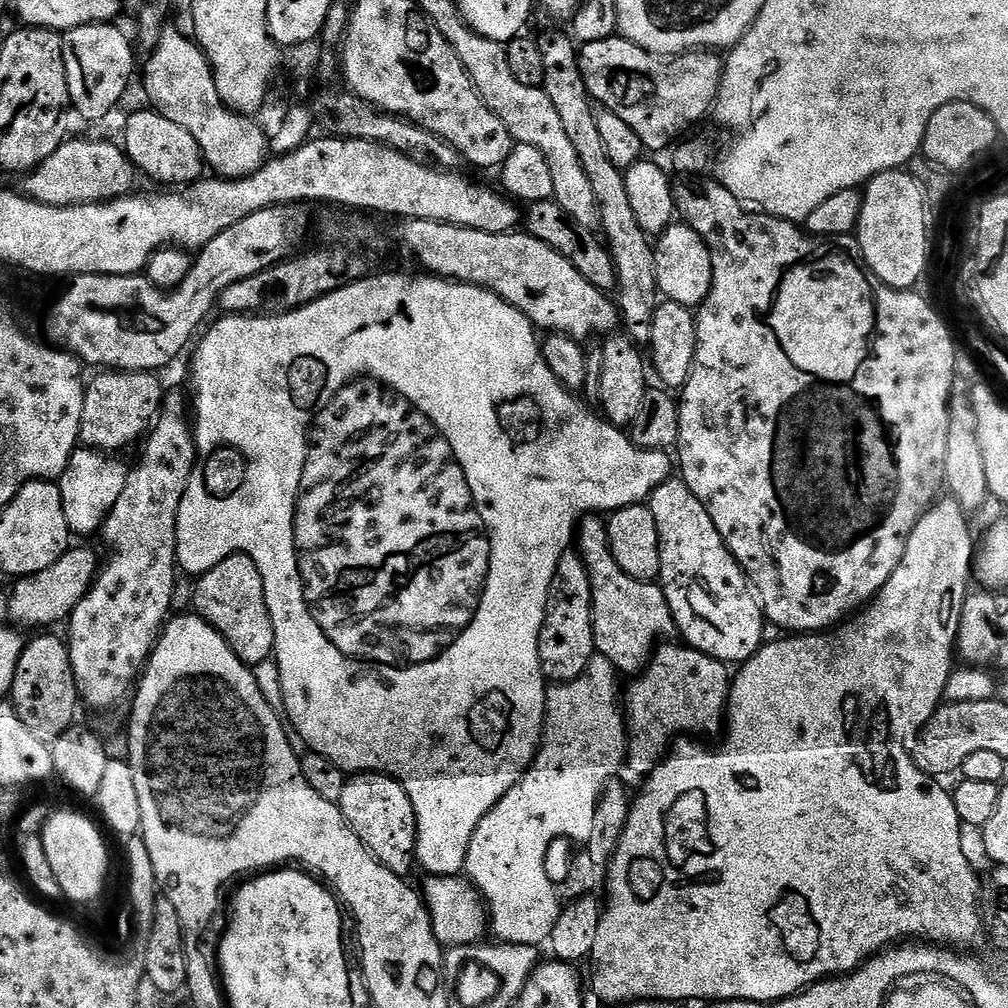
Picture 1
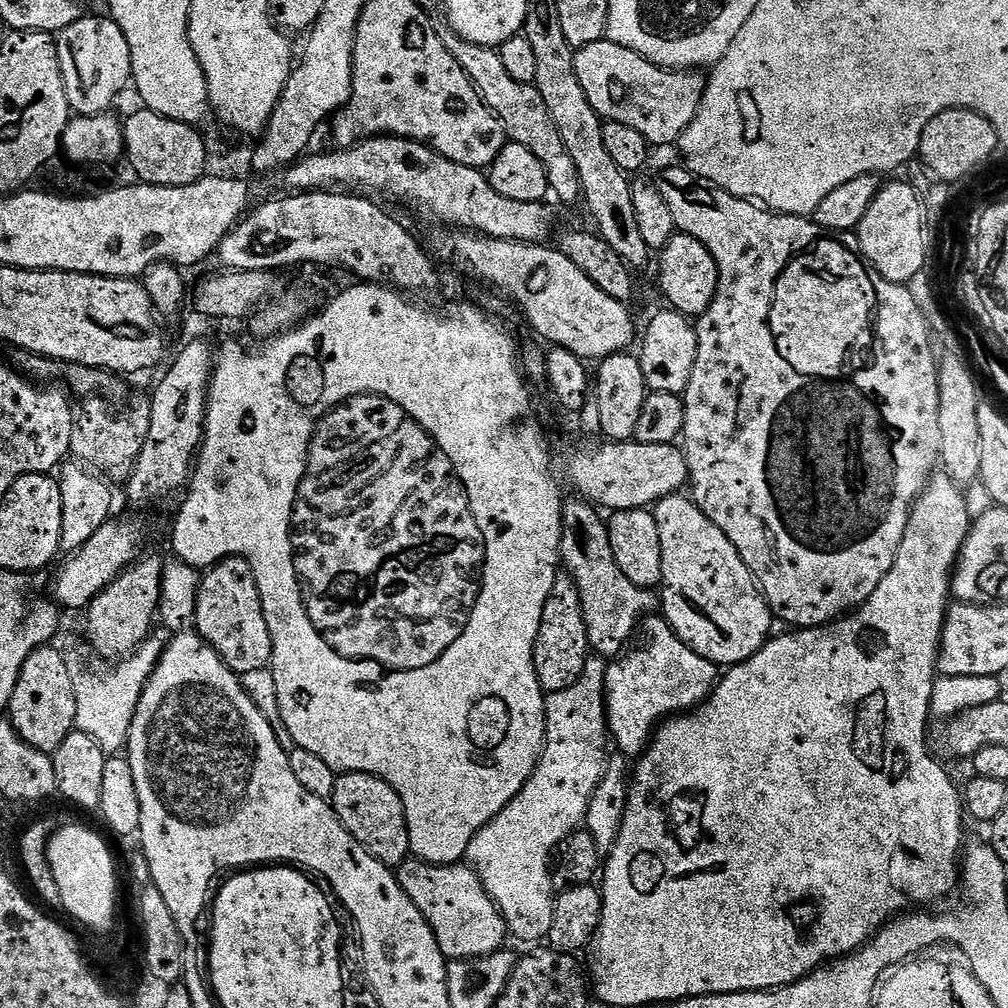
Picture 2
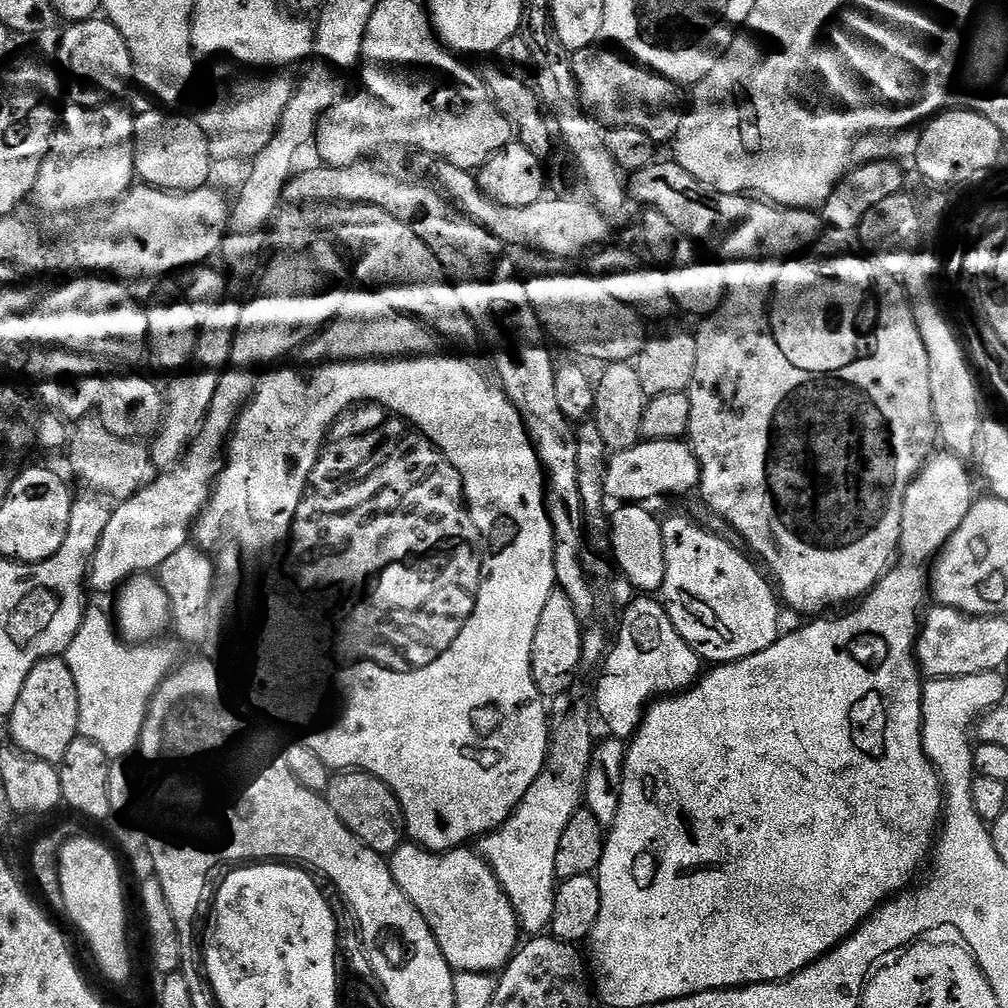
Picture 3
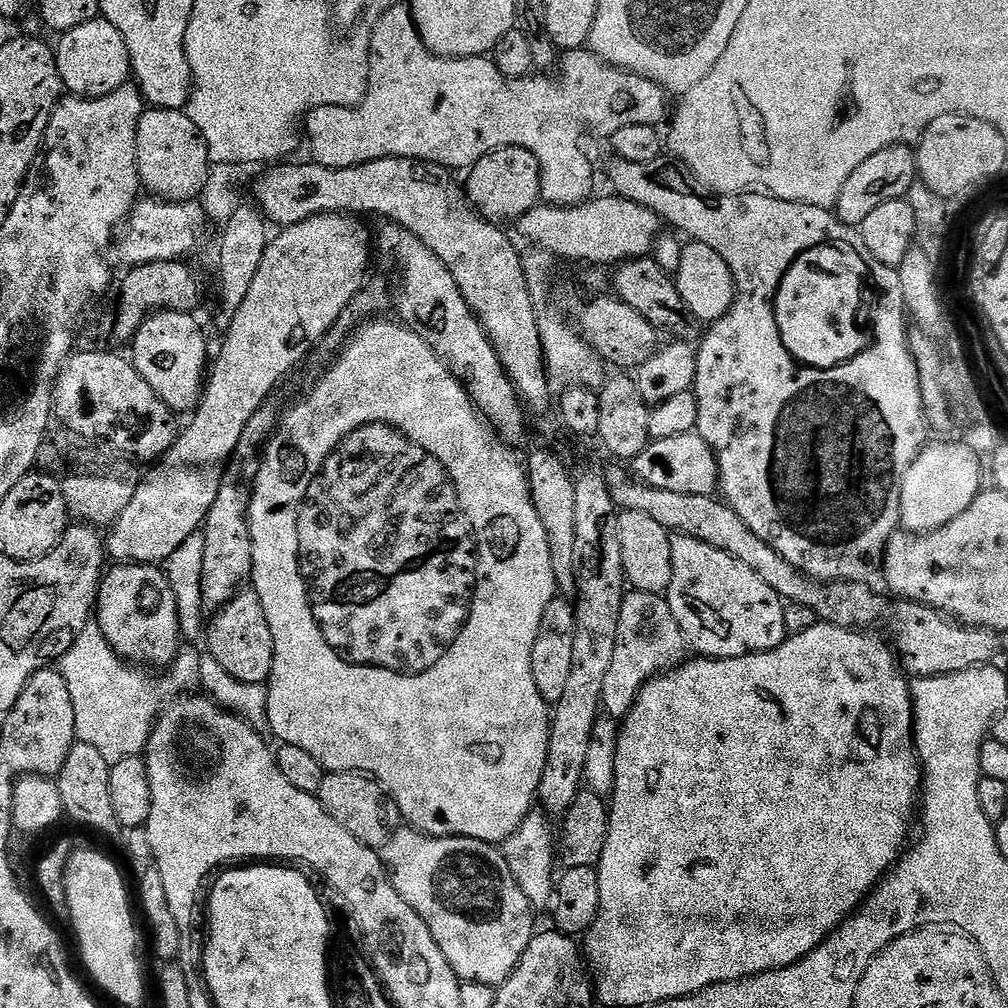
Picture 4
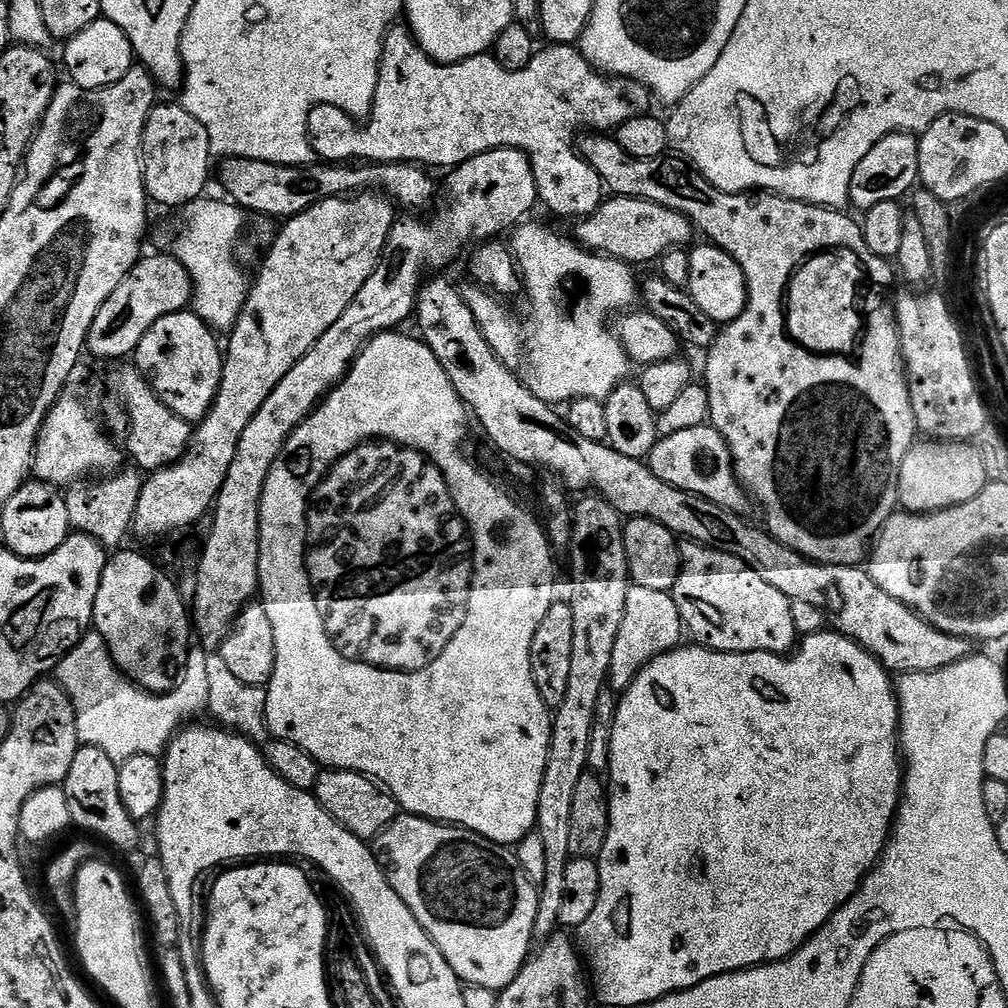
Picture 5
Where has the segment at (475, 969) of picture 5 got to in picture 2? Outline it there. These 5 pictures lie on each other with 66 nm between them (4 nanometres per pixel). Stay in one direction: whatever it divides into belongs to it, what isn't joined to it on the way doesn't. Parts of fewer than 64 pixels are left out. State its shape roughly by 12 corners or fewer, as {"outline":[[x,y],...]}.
{"outline":[[409,858],[396,880],[449,961],[505,947],[467,863]]}

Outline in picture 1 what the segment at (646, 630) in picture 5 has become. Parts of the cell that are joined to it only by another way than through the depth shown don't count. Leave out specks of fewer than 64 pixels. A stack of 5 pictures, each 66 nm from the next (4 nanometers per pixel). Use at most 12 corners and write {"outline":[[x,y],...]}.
{"outline":[[680,642],[626,688],[626,776],[721,731],[730,668]]}

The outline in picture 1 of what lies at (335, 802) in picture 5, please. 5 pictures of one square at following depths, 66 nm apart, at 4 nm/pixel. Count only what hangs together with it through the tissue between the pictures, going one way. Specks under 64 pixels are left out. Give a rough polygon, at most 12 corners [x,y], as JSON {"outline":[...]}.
{"outline":[[381,772],[349,775],[340,812],[395,876],[416,864],[414,806]]}

